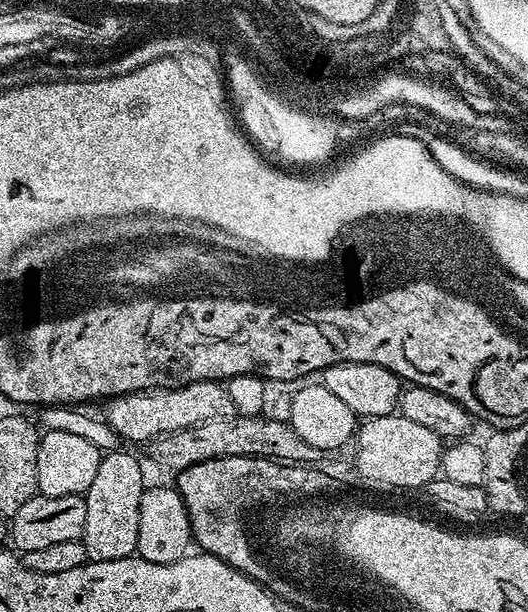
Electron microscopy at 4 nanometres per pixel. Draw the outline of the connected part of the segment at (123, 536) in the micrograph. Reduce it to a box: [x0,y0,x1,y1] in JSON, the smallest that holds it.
[81,451,145,561]

